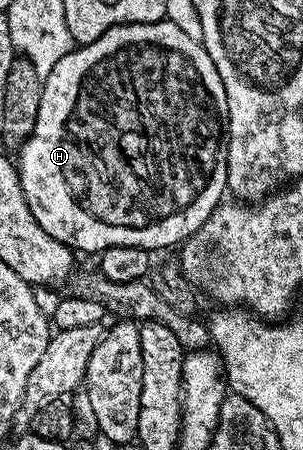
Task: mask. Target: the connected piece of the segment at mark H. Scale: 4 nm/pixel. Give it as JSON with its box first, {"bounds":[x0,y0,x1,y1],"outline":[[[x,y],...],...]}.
{"bounds":[16,18,228,253],"outline":[[[166,18],[158,23],[125,23],[108,29],[96,41],[75,46],[73,51],[60,57],[52,73],[45,76],[40,97],[40,113],[36,113],[34,132],[16,155],[18,176],[24,189],[24,197],[28,201],[28,209],[32,209],[32,217],[40,221],[40,229],[44,229],[48,237],[78,253],[101,253],[112,245],[142,247],[151,253],[157,252],[157,247],[177,248],[206,224],[210,214],[227,194],[227,132],[224,130],[227,123],[228,97],[224,93],[224,81],[220,81],[220,73],[216,73],[216,65],[212,65],[212,57],[208,57],[201,43],[192,41],[192,37],[187,37],[177,25],[172,25]]]}

